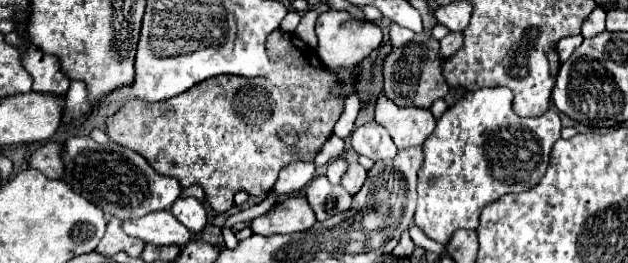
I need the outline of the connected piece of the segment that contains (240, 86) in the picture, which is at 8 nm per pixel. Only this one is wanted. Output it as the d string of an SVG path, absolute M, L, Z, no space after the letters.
M274 30L266 40L266 46L270 62L274 64L268 76L218 76L194 86L194 90L186 90L186 94L178 94L178 98L168 98L166 102L150 106L144 102L126 102L106 120L106 134L112 142L142 154L158 174L176 178L182 188L200 184L216 214L224 214L232 208L232 198L238 190L248 190L252 196L264 198L272 192L278 172L284 166L314 160L324 142L332 136L332 128L344 110L344 100L330 96L330 88L336 86L338 80L322 66L314 48L304 44L296 34L282 30Z

